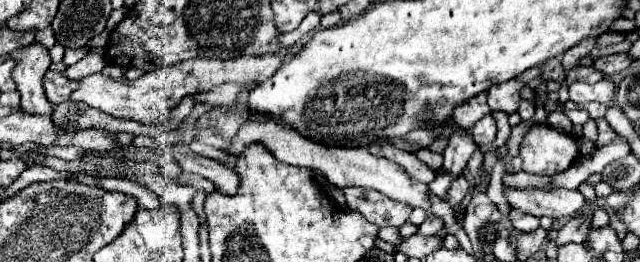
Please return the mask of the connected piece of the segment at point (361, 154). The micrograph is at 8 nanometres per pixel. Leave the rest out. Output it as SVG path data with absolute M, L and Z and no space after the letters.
M247 122L239 128L239 134L233 138L231 148L227 148L231 154L241 154L249 144L253 142L261 142L265 144L271 154L285 164L293 164L293 166L305 166L305 168L317 168L321 170L331 184L335 184L337 188L347 188L347 186L361 186L361 188L369 188L369 190L377 190L393 200L399 202L407 202L413 208L423 208L429 212L429 200L427 200L427 188L421 188L419 184L407 184L407 174L401 166L397 166L391 160L385 158L377 158L373 154L369 154L367 148L331 148L331 146L323 146L317 142L311 142L309 138L303 138L299 132L295 132L293 128L281 126L279 122Z

